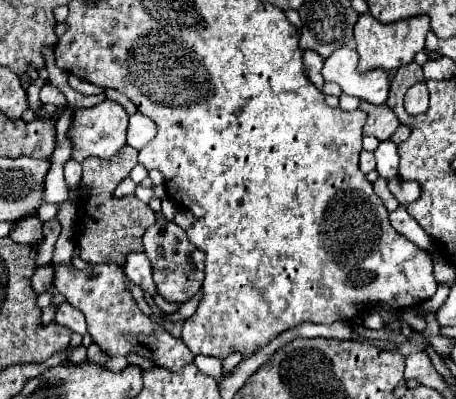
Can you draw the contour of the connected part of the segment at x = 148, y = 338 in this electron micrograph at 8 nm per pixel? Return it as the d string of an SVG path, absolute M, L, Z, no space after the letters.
M104 263L88 265L86 269L76 269L72 265L54 265L52 285L60 295L64 295L64 299L72 307L84 313L92 341L100 345L100 349L110 357L126 357L136 353L152 359L158 367L164 367L168 371L178 371L180 367L194 361L194 355L182 343L182 339L172 337L162 326L138 309L138 303L128 289L128 277L124 275L120 265Z

